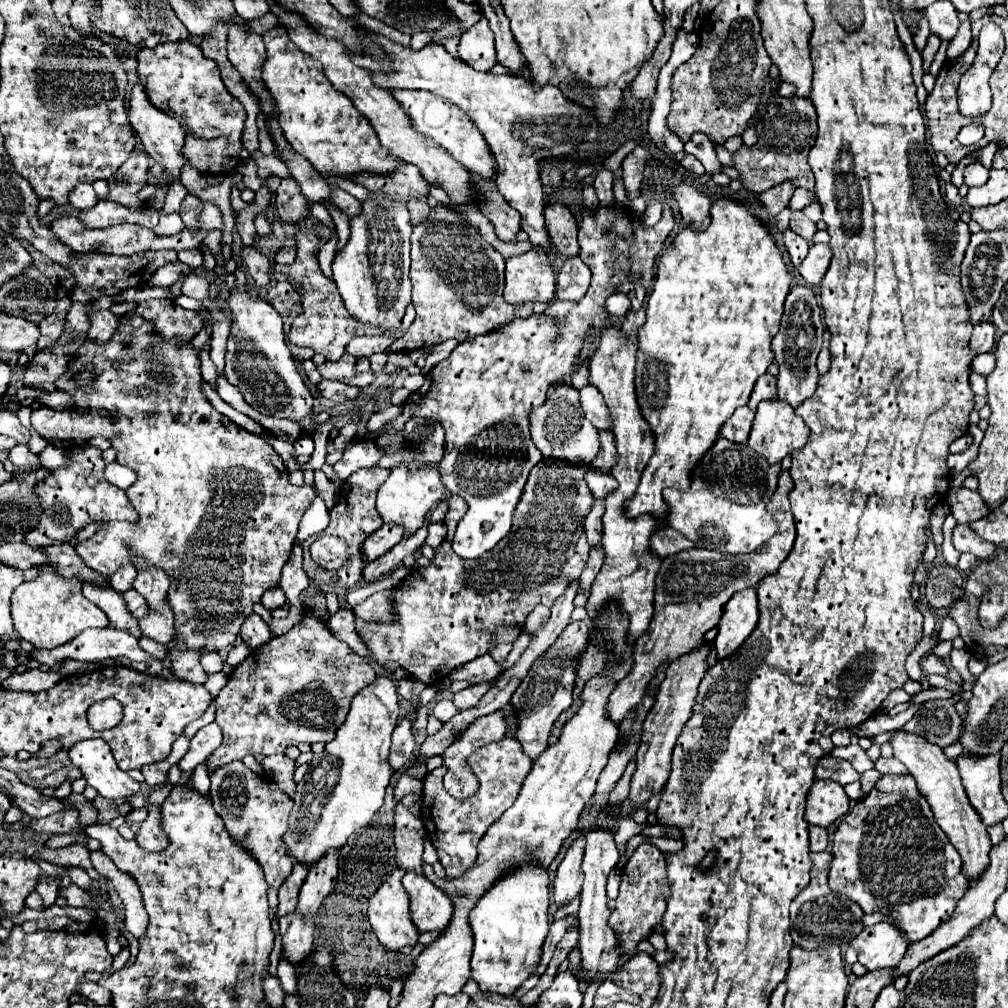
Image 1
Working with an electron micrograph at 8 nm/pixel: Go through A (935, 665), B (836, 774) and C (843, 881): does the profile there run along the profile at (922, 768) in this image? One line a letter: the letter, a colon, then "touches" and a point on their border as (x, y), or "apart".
A: apart
B: apart
C: touches (940, 827)

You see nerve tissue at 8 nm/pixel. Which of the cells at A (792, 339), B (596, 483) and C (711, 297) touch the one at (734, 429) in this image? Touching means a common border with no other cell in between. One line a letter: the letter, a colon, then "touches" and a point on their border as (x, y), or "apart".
A: apart
B: apart
C: touches (729, 416)

